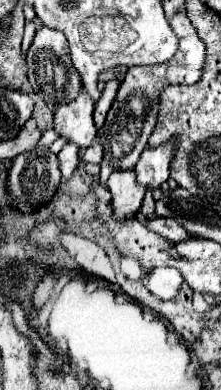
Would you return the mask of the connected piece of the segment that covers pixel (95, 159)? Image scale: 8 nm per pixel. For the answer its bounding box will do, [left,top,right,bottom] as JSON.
[82,142,102,164]

